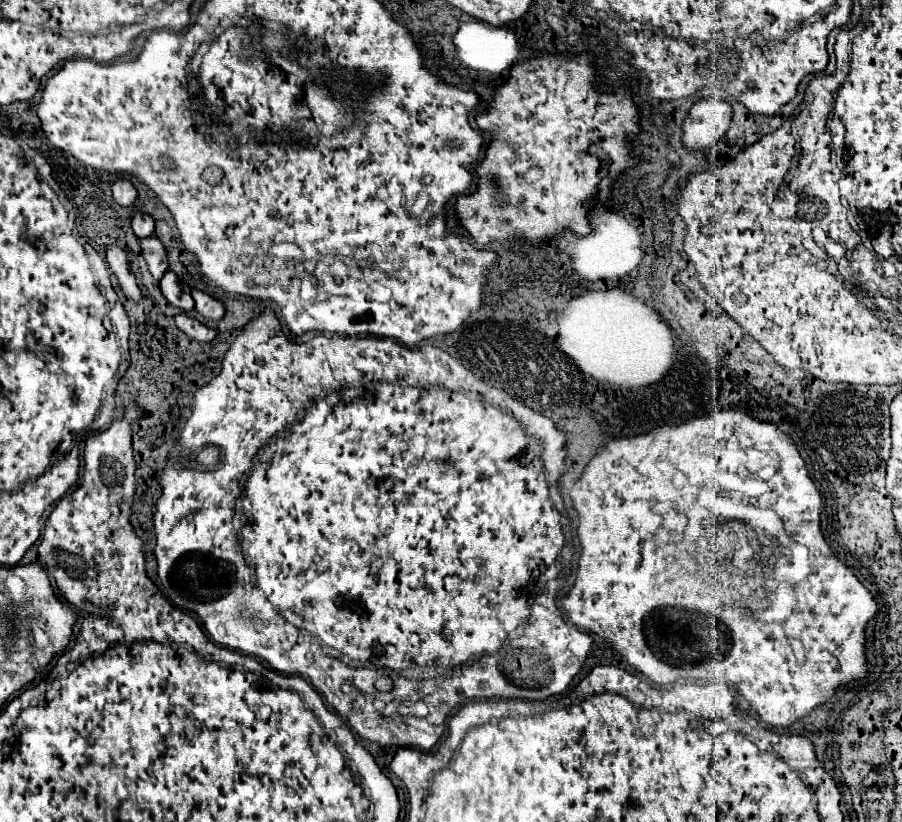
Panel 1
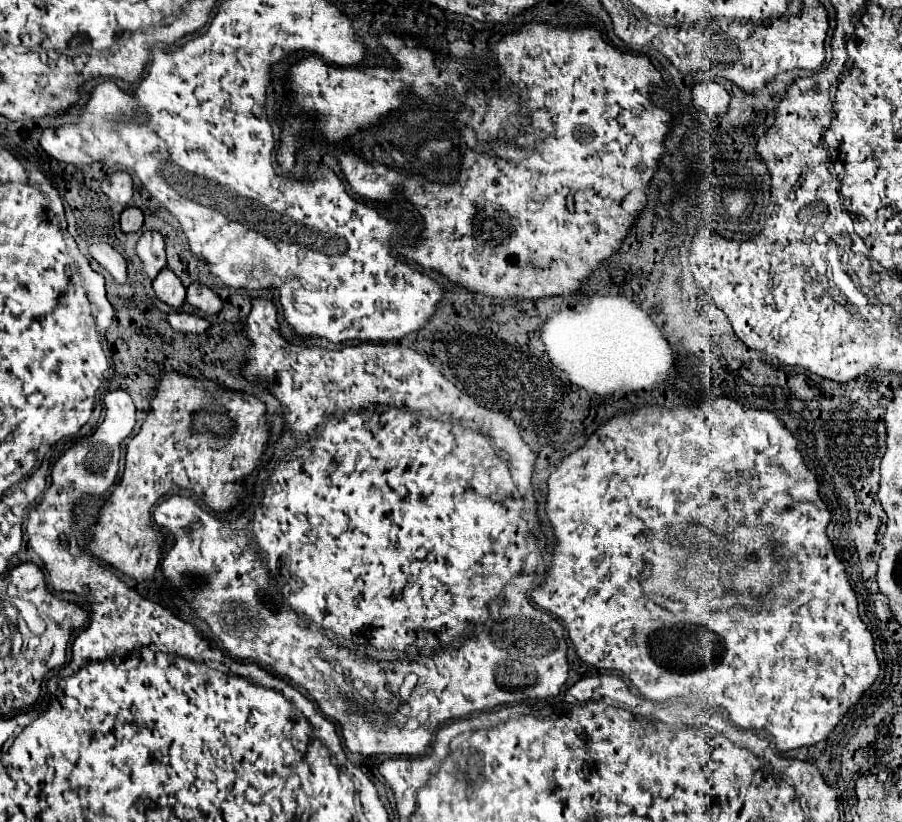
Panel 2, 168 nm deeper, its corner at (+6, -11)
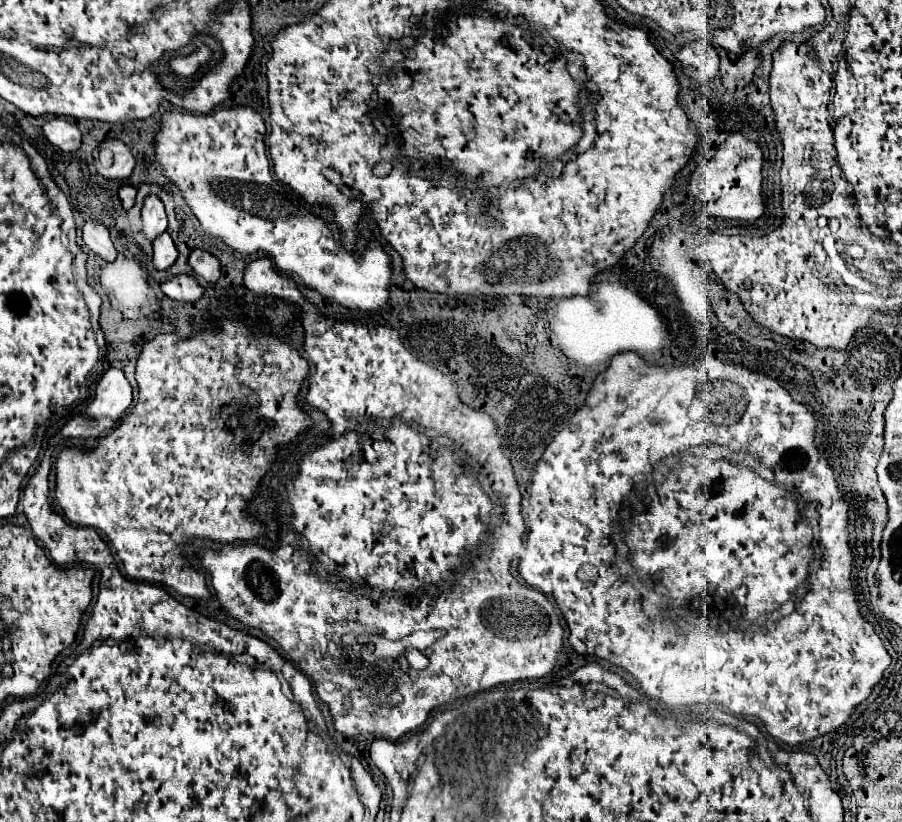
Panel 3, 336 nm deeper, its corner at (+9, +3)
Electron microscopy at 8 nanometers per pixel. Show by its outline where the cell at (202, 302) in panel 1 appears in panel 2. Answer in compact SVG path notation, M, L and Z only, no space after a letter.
M192 283L188 287L186 301L208 315L216 315L222 309L222 299L210 287L206 287L202 283Z

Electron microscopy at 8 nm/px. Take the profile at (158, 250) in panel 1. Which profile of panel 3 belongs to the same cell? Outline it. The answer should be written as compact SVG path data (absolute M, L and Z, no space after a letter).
M149 195L145 199L143 211L141 211L141 219L143 219L143 233L145 233L145 237L149 241L153 241L155 237L159 237L161 233L167 231L165 207L163 207L163 203L155 195Z

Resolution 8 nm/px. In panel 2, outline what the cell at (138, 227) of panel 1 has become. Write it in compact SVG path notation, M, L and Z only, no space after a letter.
M126 207L120 215L120 225L122 225L122 231L124 233L134 233L142 227L144 223L144 215L138 207Z

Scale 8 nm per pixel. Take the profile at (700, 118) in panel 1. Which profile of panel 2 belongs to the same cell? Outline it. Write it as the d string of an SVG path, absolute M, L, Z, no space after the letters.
M702 81L692 87L692 105L708 117L718 117L728 109L730 95L724 85L716 81Z

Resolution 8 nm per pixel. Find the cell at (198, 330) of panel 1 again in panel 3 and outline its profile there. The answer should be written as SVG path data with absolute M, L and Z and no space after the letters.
M187 275L167 279L161 285L161 289L169 299L181 301L181 303L195 303L203 295L203 289L197 285L197 281L193 277L187 277Z

